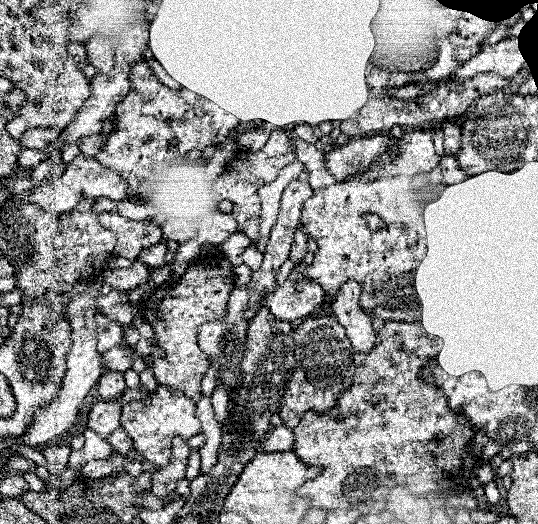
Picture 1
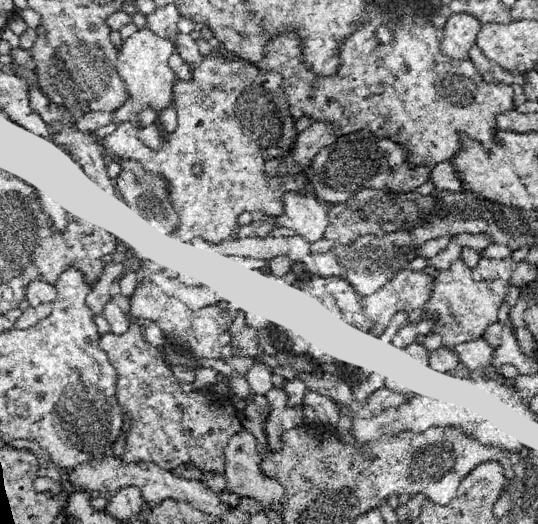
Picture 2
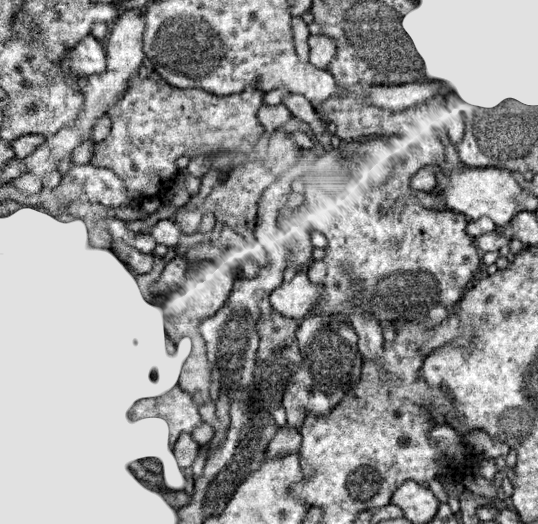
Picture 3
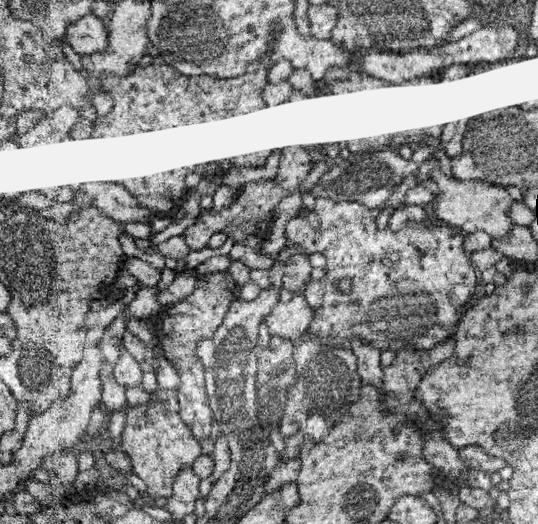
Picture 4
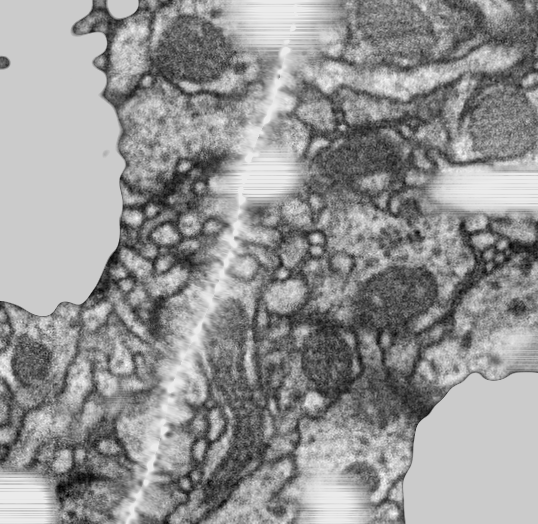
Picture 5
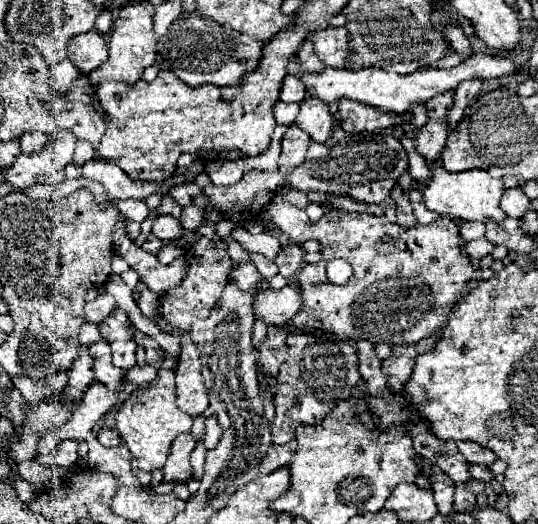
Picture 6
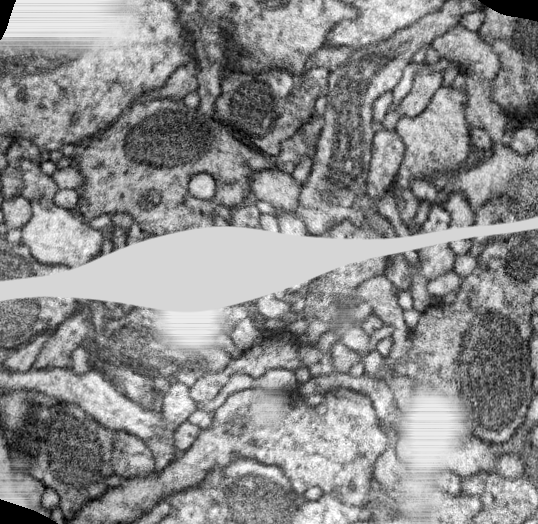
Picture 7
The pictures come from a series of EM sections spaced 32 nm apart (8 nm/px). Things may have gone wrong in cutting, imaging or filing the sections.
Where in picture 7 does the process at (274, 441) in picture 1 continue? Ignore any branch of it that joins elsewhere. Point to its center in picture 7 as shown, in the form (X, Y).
(328, 56)

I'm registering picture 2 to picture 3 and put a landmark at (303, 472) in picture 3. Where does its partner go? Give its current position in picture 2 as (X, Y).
(470, 149)

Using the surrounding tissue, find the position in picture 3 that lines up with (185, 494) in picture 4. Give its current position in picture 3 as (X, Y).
(184, 459)

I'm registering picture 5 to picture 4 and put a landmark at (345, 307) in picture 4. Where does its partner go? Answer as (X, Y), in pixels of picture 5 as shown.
(344, 284)

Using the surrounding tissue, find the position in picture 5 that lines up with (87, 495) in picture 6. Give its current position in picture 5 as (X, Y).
(85, 503)

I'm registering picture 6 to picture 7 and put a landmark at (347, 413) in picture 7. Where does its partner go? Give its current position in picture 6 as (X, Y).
(147, 159)

